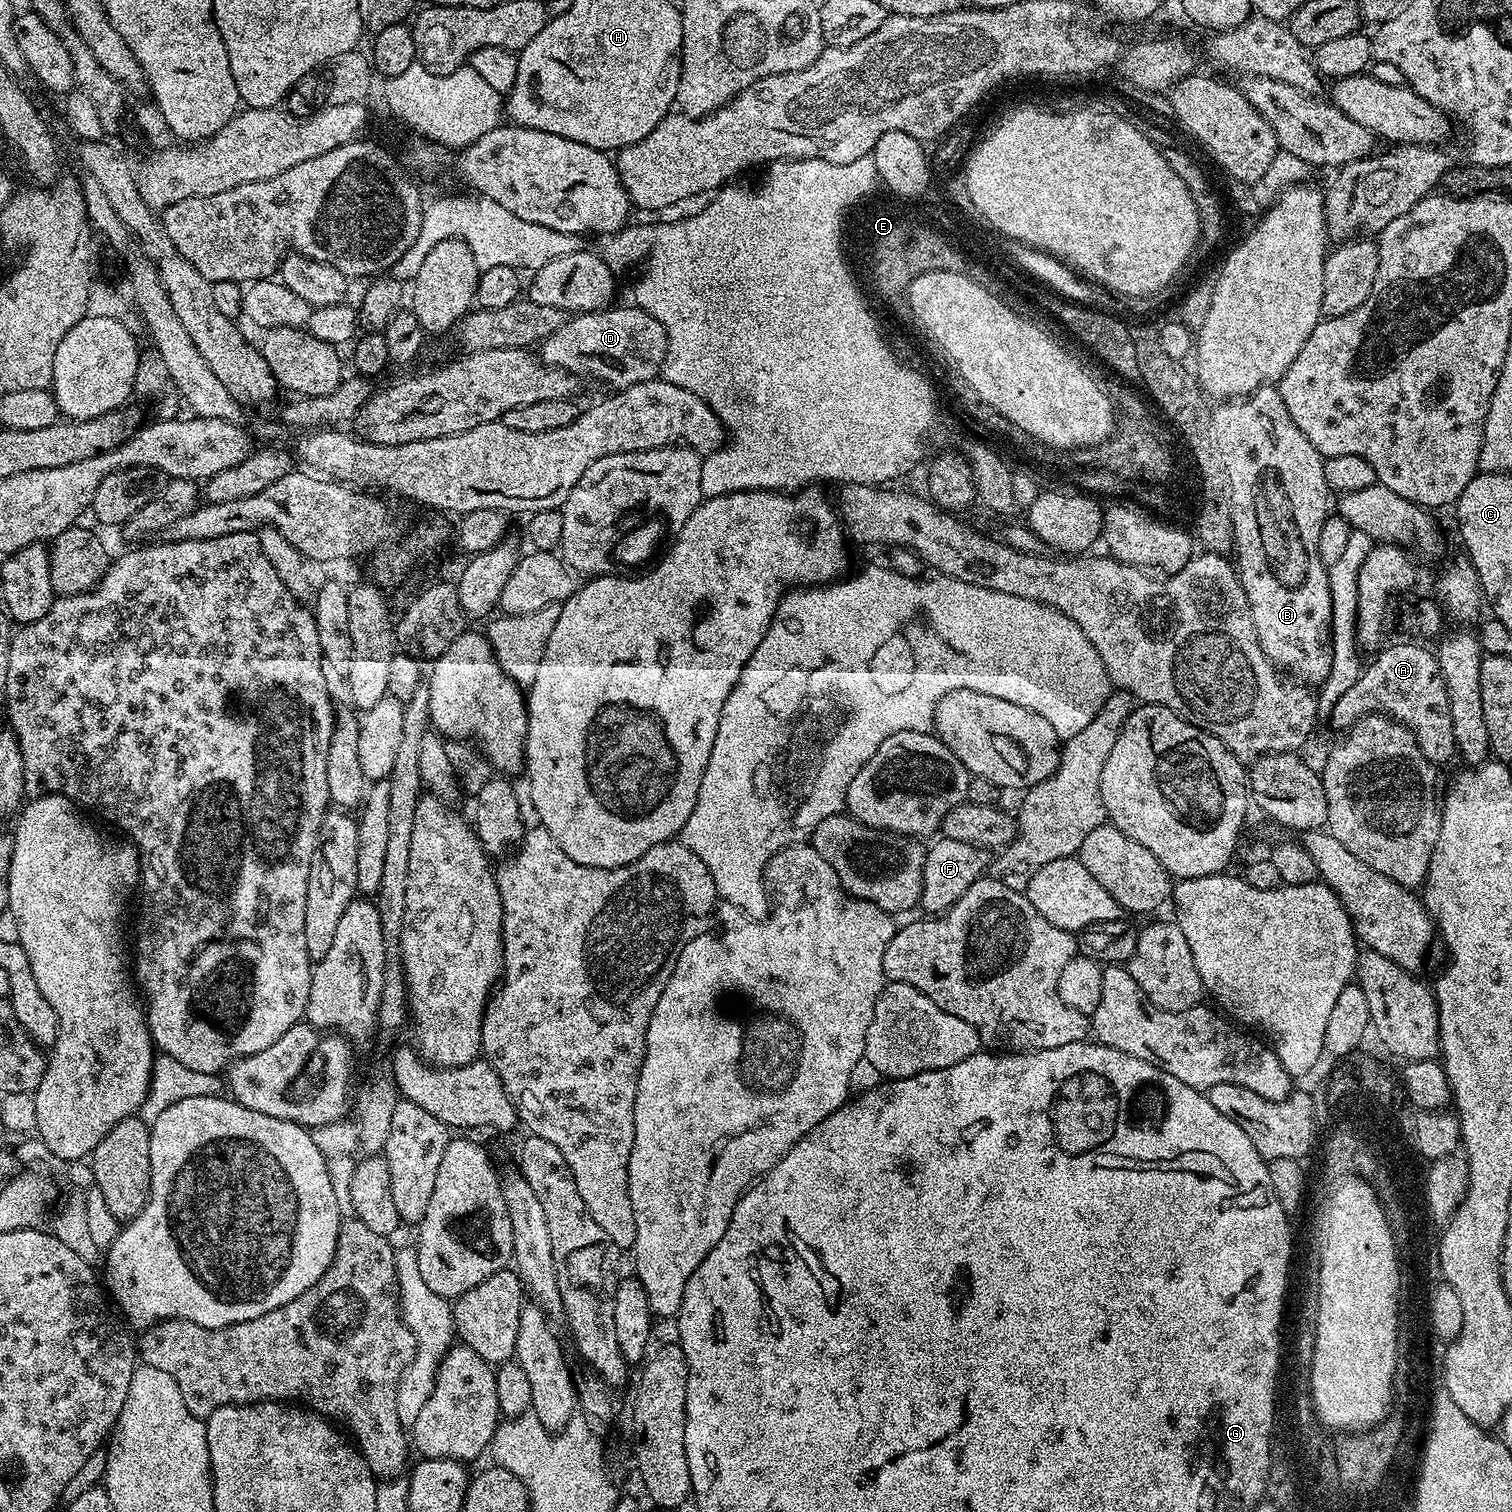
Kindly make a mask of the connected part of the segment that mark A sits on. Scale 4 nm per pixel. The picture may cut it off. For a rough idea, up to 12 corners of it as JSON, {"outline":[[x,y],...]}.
{"outline":[[1392,642],[1338,699],[1330,724],[1405,724],[1424,757],[1457,751],[1433,649]]}

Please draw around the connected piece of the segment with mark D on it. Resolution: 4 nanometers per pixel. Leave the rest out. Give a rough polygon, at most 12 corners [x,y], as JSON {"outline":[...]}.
{"outline":[[635,306],[573,315],[540,359],[612,390],[657,379],[662,322]]}

